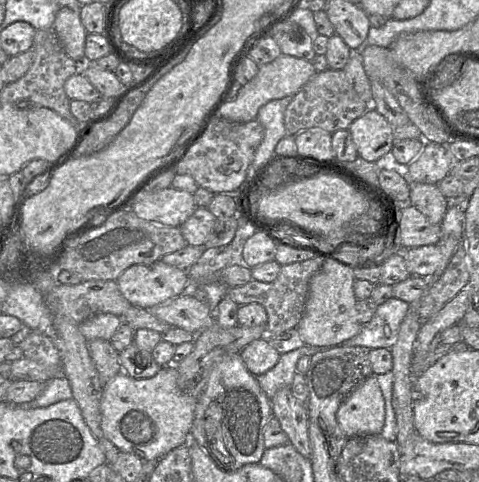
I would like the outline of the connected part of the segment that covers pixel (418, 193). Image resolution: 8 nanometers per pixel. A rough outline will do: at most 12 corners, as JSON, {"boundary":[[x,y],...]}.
{"boundary":[[410,182],[407,204],[441,224],[453,201],[437,184]]}

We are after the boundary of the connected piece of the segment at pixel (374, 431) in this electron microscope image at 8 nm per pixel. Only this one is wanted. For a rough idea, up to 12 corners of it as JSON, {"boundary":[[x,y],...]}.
{"boundary":[[370,375],[340,405],[347,438],[380,435],[385,401]]}

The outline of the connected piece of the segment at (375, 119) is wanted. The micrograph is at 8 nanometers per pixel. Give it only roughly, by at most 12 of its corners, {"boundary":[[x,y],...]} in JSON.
{"boundary":[[374,108],[348,128],[358,156],[381,160],[394,128]]}

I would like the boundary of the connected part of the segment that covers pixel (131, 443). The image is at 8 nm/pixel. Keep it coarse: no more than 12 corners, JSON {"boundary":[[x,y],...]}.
{"boundary":[[175,364],[103,386],[104,436],[158,461],[187,444],[197,398]]}

